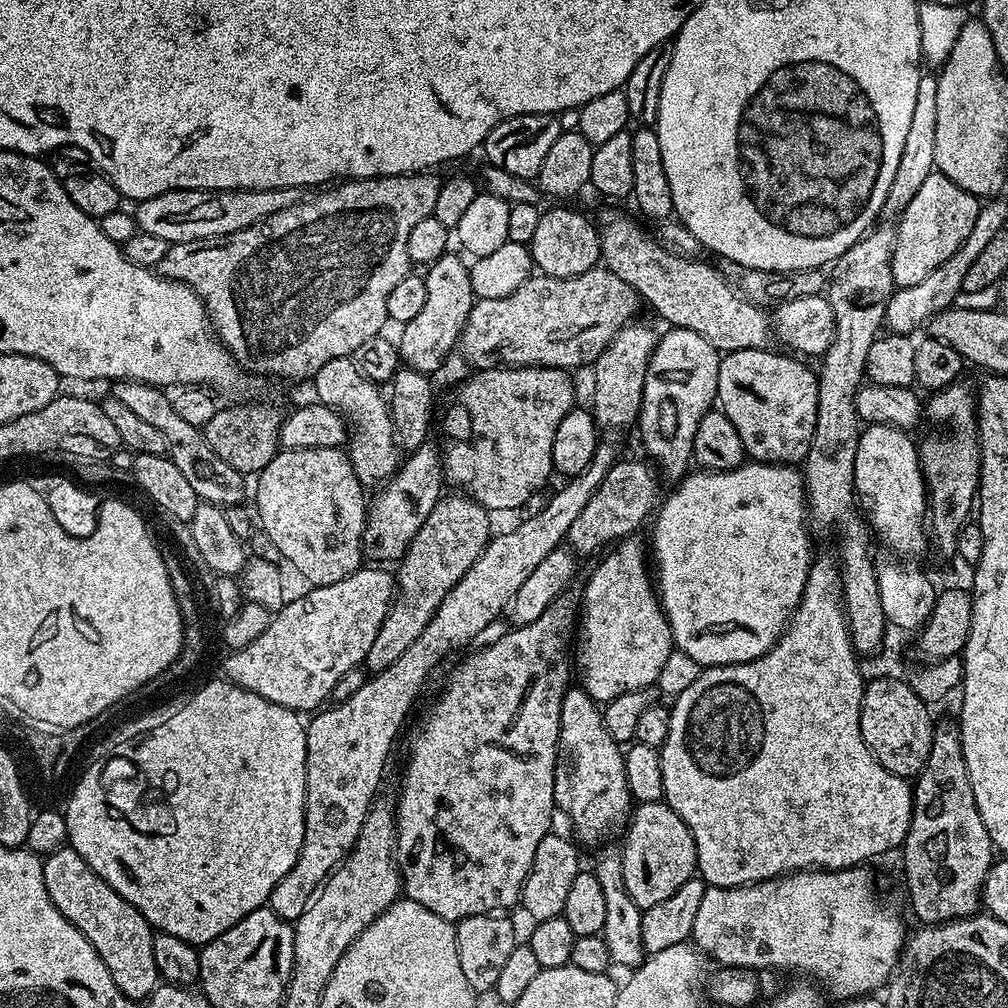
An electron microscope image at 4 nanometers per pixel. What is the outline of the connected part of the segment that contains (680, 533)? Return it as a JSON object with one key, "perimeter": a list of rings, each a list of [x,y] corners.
{"perimeter":[[[745,462],[728,472],[696,470],[685,475],[680,484],[668,497],[663,497],[652,524],[652,544],[650,540],[650,556],[656,559],[654,576],[658,581],[660,604],[668,619],[672,631],[672,643],[679,651],[685,652],[694,662],[702,666],[722,666],[723,664],[741,664],[750,662],[762,654],[766,654],[776,645],[776,640],[784,633],[784,625],[792,617],[792,611],[800,604],[802,590],[806,586],[808,571],[814,559],[810,533],[810,521],[804,495],[804,477],[795,467],[786,464],[766,464],[763,462]]]}

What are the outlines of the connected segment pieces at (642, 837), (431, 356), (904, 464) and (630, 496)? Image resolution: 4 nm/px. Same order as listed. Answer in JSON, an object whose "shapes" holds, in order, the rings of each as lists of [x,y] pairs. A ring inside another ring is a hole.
{"shapes":[[[[636,804],[626,821],[627,828],[620,848],[622,873],[626,891],[640,909],[658,906],[658,902],[670,898],[682,882],[697,875],[694,834],[690,834],[686,822],[674,814],[670,805]]],[[[452,255],[438,257],[433,264],[427,265],[423,273],[426,282],[426,303],[415,318],[410,318],[410,322],[406,322],[399,329],[398,347],[403,367],[435,374],[443,366],[444,359],[457,347],[474,297],[470,286],[469,265],[463,264],[458,257]]],[[[889,424],[867,425],[860,434],[858,454],[854,454],[852,483],[874,536],[876,531],[877,538],[892,551],[889,553],[900,558],[916,558],[912,556],[920,556],[930,548],[930,536],[926,531],[928,493],[920,470],[917,441],[908,436],[911,435],[905,429]]],[[[620,458],[606,474],[606,478],[602,478],[598,490],[594,490],[590,502],[586,502],[586,506],[583,507],[582,514],[574,518],[574,526],[570,526],[566,537],[567,547],[577,557],[588,556],[591,552],[598,551],[603,544],[611,545],[613,541],[619,542],[633,535],[637,531],[636,527],[644,519],[647,521],[653,515],[658,504],[658,496],[656,500],[657,473],[653,465],[648,464],[643,464],[640,460]]]]}

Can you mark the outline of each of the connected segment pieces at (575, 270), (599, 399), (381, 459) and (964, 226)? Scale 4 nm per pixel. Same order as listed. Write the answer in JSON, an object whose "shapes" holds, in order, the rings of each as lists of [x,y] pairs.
{"shapes":[[[[556,206],[541,211],[538,227],[530,245],[532,263],[545,276],[554,278],[574,278],[578,274],[586,274],[586,270],[597,267],[601,263],[600,229],[592,224],[580,212],[571,212],[568,206]]],[[[633,322],[628,324],[620,333],[611,340],[602,350],[602,354],[596,359],[594,371],[596,377],[592,380],[592,404],[590,411],[596,417],[596,423],[601,429],[604,428],[628,428],[640,419],[640,407],[642,406],[642,390],[646,386],[646,370],[656,348],[658,332],[647,328],[644,324]]],[[[347,356],[334,358],[334,362],[326,362],[326,366],[322,366],[322,370],[318,370],[318,374],[312,377],[310,384],[311,387],[316,387],[315,399],[319,403],[330,406],[349,425],[355,425],[353,432],[351,429],[346,451],[352,459],[354,474],[358,474],[361,484],[379,486],[392,479],[401,467],[402,452],[392,432],[390,404],[385,393],[384,396],[380,393],[381,385],[363,376],[356,368],[356,363]]],[[[933,170],[922,182],[922,187],[914,198],[910,198],[910,206],[898,216],[895,225],[896,241],[892,251],[890,270],[892,282],[896,288],[918,286],[931,274],[938,270],[946,258],[966,242],[970,230],[974,230],[974,222],[978,218],[982,204],[977,197],[972,196],[962,186],[958,186],[950,178],[946,178],[939,170]]]]}

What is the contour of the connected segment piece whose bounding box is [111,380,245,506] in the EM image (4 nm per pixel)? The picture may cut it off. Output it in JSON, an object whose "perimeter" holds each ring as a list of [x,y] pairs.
{"perimeter":[[[122,380],[111,385],[111,395],[122,406],[138,414],[138,418],[143,418],[150,426],[155,426],[157,430],[162,430],[162,438],[166,438],[166,453],[169,460],[178,466],[178,470],[190,482],[194,490],[197,501],[214,504],[217,506],[231,506],[233,504],[245,503],[244,480],[245,477],[234,466],[222,462],[214,450],[210,450],[210,442],[206,442],[203,431],[190,422],[184,421],[174,410],[172,396],[167,391],[161,390],[154,384],[143,384],[137,380]]]}

